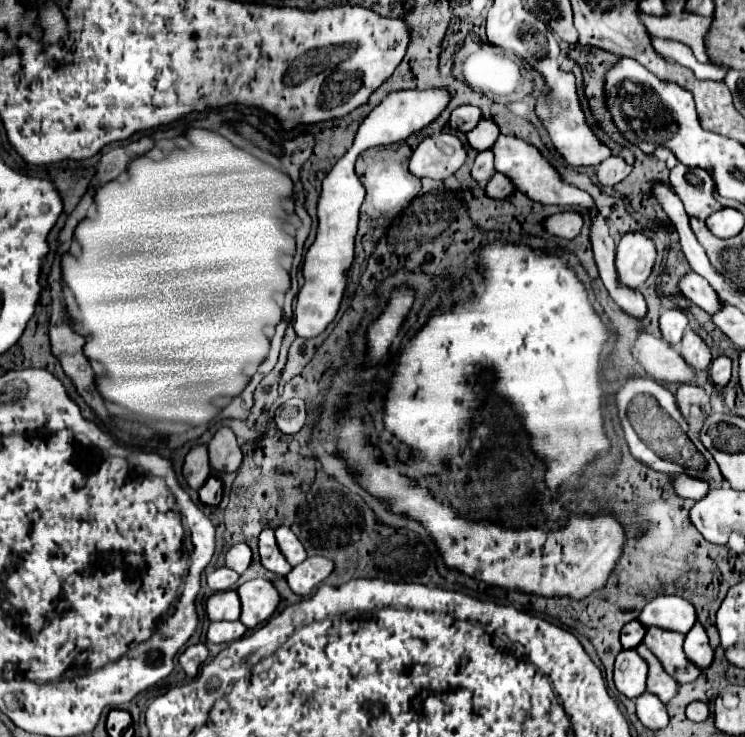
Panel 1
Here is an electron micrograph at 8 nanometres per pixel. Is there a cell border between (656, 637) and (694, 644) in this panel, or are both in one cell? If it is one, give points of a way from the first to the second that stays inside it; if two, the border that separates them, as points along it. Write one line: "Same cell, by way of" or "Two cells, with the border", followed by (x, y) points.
Two cells, with the border (686, 635), (683, 650), (685, 651), (687, 658), (691, 660), (693, 664), (697, 664), (699, 668), (704, 669)

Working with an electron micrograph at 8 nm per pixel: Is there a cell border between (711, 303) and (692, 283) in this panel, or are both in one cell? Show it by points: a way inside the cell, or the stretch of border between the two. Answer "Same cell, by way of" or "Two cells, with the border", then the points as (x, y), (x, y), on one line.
Same cell, by way of (700, 291)

